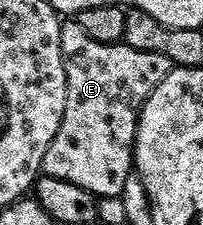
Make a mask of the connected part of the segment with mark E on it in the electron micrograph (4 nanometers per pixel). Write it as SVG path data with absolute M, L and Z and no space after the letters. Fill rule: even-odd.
M75 19L62 24L61 46L67 71L67 107L59 135L55 135L45 156L44 176L75 183L75 187L83 187L99 199L120 197L127 179L135 173L133 148L139 110L175 66L163 55L135 51L124 43L95 43Z

